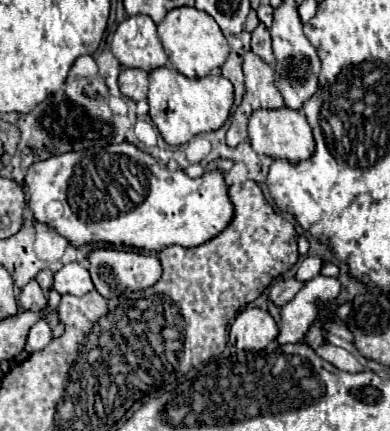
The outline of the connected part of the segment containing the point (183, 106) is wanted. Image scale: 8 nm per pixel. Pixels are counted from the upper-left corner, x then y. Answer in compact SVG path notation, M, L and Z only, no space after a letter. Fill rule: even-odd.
M162 66L150 74L148 104L150 118L160 130L164 142L170 146L180 146L196 134L212 132L224 126L234 104L234 86L220 74L192 80L170 66Z

